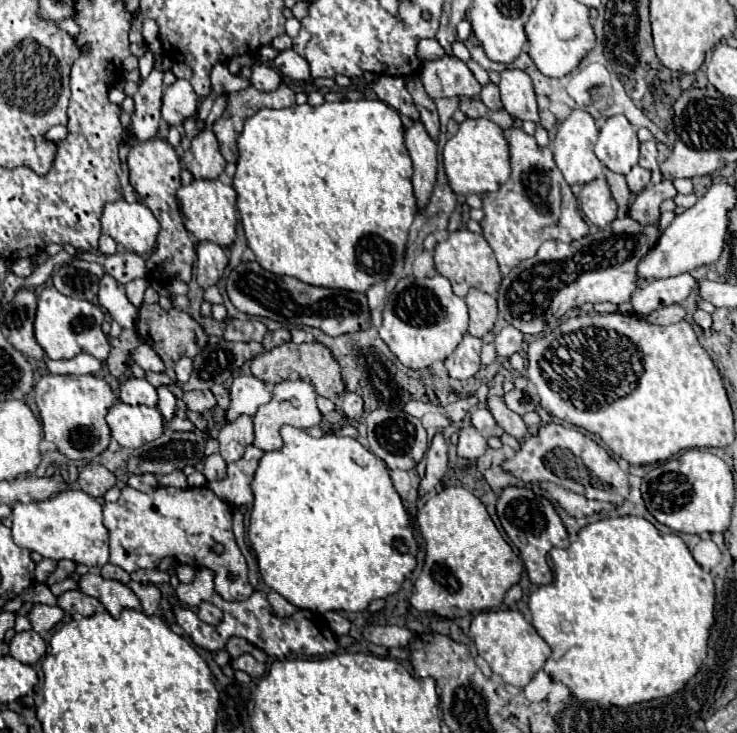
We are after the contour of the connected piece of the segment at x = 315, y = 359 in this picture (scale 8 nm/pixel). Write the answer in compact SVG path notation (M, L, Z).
M288 341L280 347L274 347L272 351L266 351L262 355L254 357L250 363L250 369L252 369L252 375L264 383L276 385L276 383L282 383L288 379L302 379L302 381L310 383L314 387L314 391L322 397L336 399L336 397L344 395L344 381L340 375L338 361L332 357L328 347L324 347L322 343L316 343L316 341L314 343L302 343L302 345Z

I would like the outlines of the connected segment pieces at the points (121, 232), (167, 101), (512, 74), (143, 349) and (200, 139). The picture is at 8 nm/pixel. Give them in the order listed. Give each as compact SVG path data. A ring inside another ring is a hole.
M124 199L106 203L100 221L102 231L116 243L124 245L124 249L138 255L148 255L154 251L160 225L146 205L128 203Z
M178 79L172 83L162 97L162 117L168 125L182 125L186 117L196 115L198 95L194 93L190 81Z
M504 69L500 73L500 85L498 87L500 87L502 105L510 115L514 115L522 121L540 123L536 93L532 89L532 79L524 71Z
M142 343L142 345L136 347L136 349L132 349L132 351L128 353L128 357L130 357L132 363L140 365L144 371L164 371L162 359L160 359L158 353L156 353L150 345L146 345L146 343Z
M210 129L192 139L192 147L184 153L182 161L194 179L216 179L226 167L226 161L218 151L218 141Z

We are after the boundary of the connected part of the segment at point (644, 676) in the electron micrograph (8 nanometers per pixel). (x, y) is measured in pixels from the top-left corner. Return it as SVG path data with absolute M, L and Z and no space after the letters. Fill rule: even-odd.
M626 515L626 517L614 517L614 519L600 519L600 521L594 521L594 523L586 525L586 527L582 527L580 533L578 533L578 539L568 549L552 549L548 553L548 557L550 557L550 563L552 563L554 581L550 585L538 587L530 595L528 605L530 605L530 611L532 611L534 629L552 647L552 655L548 657L548 661L544 665L544 671L552 679L564 683L572 691L574 697L584 699L584 701L594 701L594 703L600 703L600 705L628 707L628 705L634 705L634 703L642 703L642 701L674 695L688 683L688 679L692 679L692 675L696 675L696 671L700 669L702 661L706 659L708 635L710 635L710 627L714 623L716 593L714 593L714 579L710 577L710 573L706 573L694 561L690 549L686 547L686 543L678 535L674 535L674 533L662 535L644 517Z

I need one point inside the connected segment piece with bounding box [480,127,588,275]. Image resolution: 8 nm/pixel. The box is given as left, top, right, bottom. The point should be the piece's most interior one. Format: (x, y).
(535, 204)

